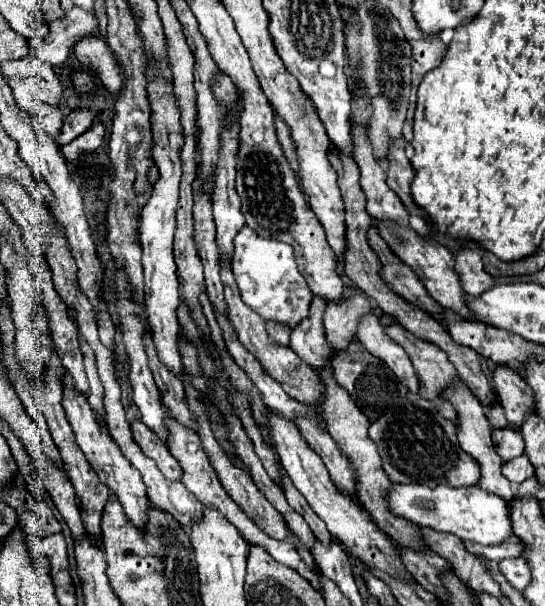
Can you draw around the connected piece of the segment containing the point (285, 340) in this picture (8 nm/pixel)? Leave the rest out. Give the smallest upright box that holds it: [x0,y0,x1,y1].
[265,322,291,346]

